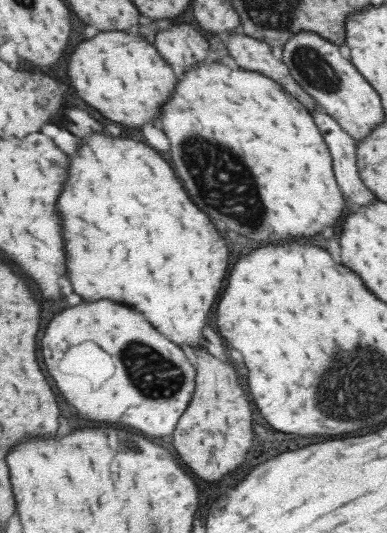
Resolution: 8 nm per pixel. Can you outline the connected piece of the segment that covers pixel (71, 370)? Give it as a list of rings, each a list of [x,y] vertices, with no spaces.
[[[109,300],[83,301],[79,307],[59,313],[45,331],[43,357],[49,375],[55,379],[61,395],[83,411],[79,417],[91,423],[119,423],[135,429],[149,439],[171,435],[196,393],[197,370],[181,347],[165,339],[139,311]]]

